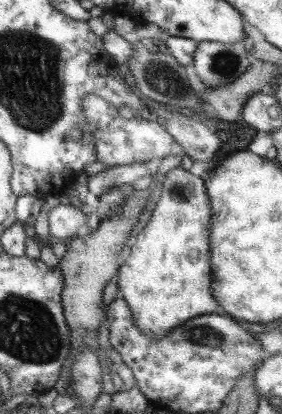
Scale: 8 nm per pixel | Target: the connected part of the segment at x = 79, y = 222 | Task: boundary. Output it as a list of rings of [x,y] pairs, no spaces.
[[[71,205],[54,206],[48,210],[48,232],[50,240],[72,238],[80,235],[85,228],[86,216]]]

